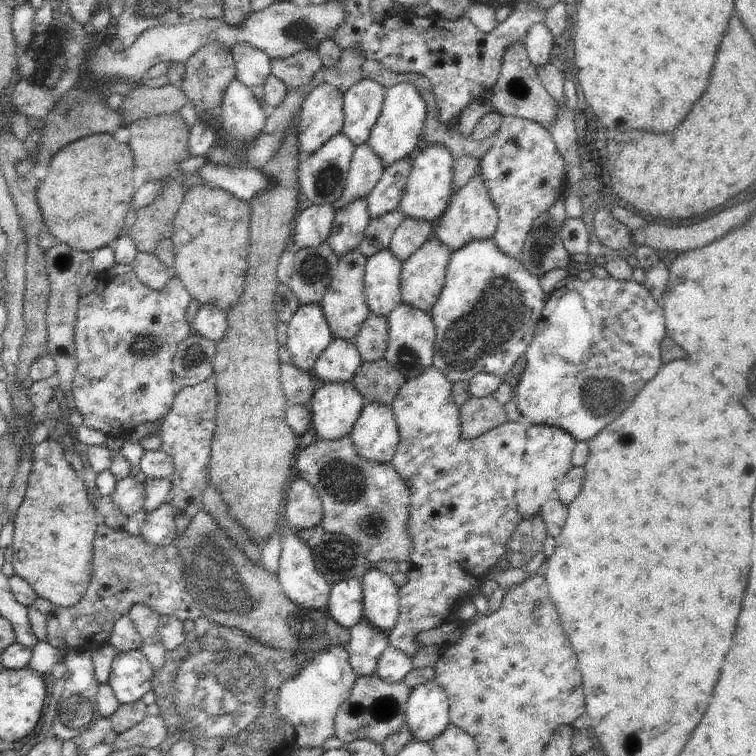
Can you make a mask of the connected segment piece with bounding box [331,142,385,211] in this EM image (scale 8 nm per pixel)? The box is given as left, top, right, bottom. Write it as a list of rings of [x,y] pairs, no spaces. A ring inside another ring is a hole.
[[[367,142],[356,147],[351,158],[345,189],[342,196],[331,204],[333,209],[339,211],[358,199],[366,199],[378,184],[384,169],[381,158],[373,153]]]

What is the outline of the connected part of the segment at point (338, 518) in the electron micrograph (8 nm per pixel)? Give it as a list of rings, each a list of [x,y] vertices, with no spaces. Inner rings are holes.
[[[351,436],[340,440],[318,439],[298,452],[294,460],[297,478],[309,482],[320,495],[323,506],[321,527],[325,533],[338,533],[359,546],[370,562],[407,561],[412,541],[407,533],[411,492],[394,465],[367,461],[357,454]]]

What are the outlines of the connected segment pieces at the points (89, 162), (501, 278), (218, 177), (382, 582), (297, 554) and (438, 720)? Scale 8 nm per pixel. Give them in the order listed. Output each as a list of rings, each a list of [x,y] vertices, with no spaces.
[[[98,133],[61,148],[48,164],[49,172],[37,188],[37,205],[43,216],[43,224],[56,242],[64,243],[72,250],[91,253],[112,244],[123,232],[123,226],[131,210],[131,198],[135,193],[132,179],[135,167],[130,145],[120,143],[111,134]]]
[[[484,239],[468,243],[465,247],[462,247],[460,250],[452,253],[440,296],[430,312],[432,320],[435,324],[433,365],[440,370],[440,372],[443,372],[451,383],[458,381],[469,382],[469,380],[472,380],[472,378],[474,378],[478,373],[493,374],[502,378],[507,372],[512,370],[512,367],[516,364],[518,358],[524,355],[527,351],[528,345],[531,343],[532,337],[534,336],[537,322],[541,319],[541,312],[544,310],[547,298],[547,294],[544,294],[544,291],[540,286],[539,278],[528,273],[522,266],[519,259],[513,259],[511,256],[504,254],[497,247],[497,244],[493,241],[493,239]]]
[[[206,162],[198,173],[193,174],[249,203],[271,186],[270,179],[260,169],[229,169]]]
[[[370,569],[362,578],[363,609],[362,616],[370,625],[376,627],[383,635],[388,636],[396,626],[399,617],[399,587],[394,584],[392,577],[378,569]]]
[[[283,526],[283,538],[281,540],[281,553],[279,556],[279,587],[282,592],[295,602],[299,607],[308,610],[325,611],[329,601],[331,586],[326,582],[321,572],[318,572],[313,550],[302,542],[295,531],[288,526]]]
[[[430,681],[411,691],[405,723],[416,741],[433,744],[449,725],[449,702],[444,689]]]

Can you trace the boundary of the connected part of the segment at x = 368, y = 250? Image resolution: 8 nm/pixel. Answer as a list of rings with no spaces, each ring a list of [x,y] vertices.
[[[392,211],[383,217],[372,219],[365,230],[364,238],[357,248],[360,254],[370,258],[381,250],[388,249],[396,229],[405,219],[401,211]]]

